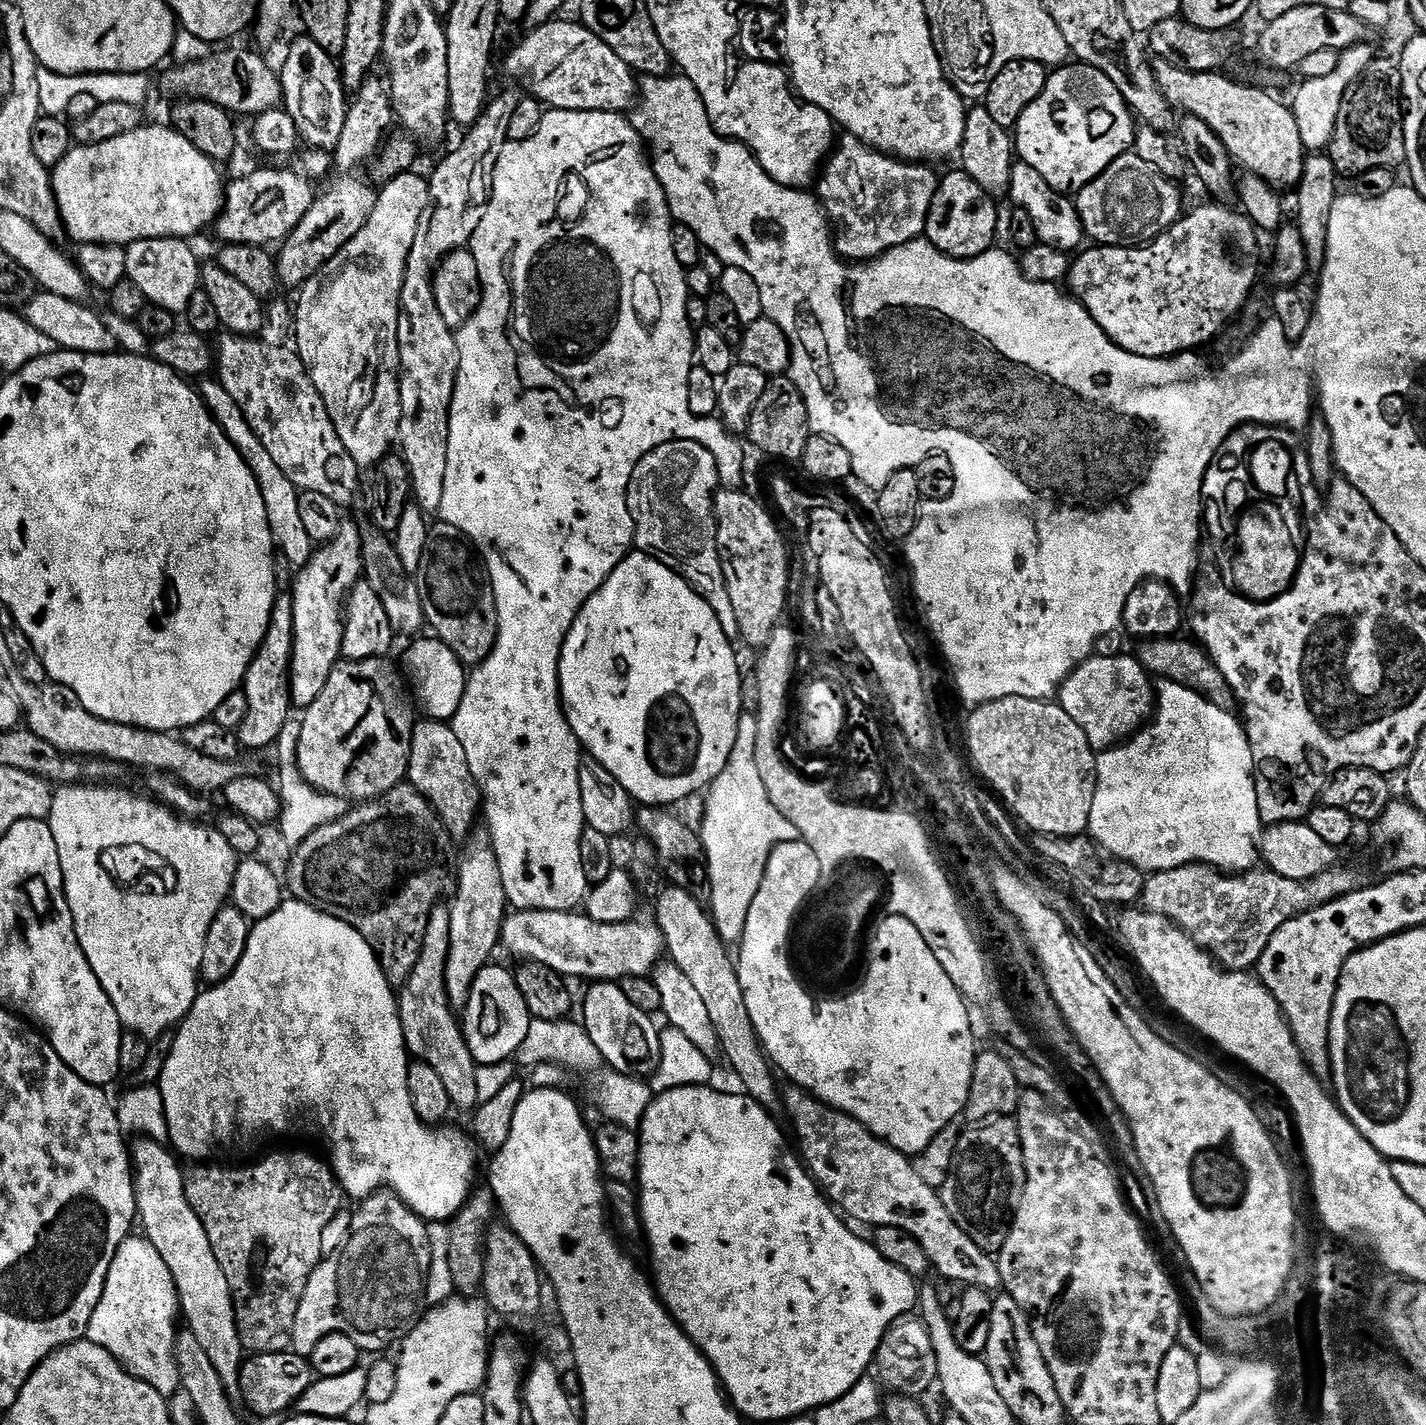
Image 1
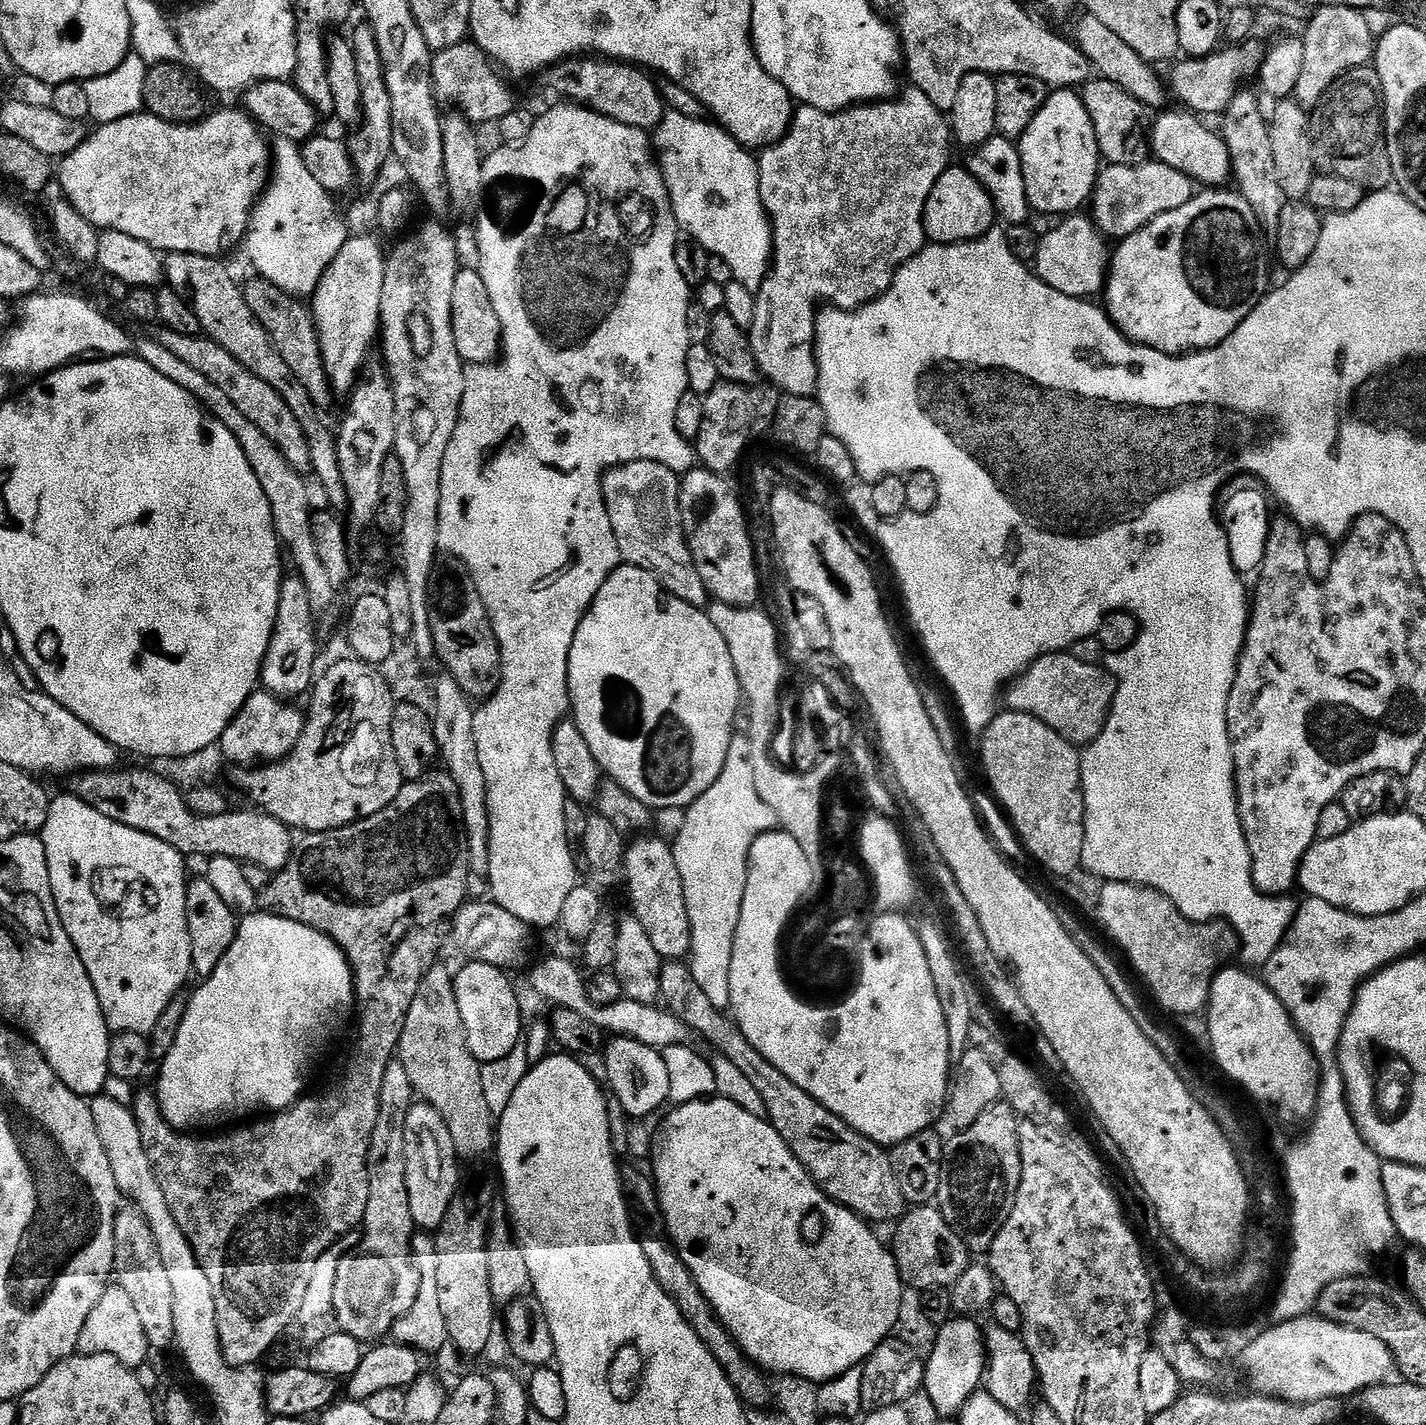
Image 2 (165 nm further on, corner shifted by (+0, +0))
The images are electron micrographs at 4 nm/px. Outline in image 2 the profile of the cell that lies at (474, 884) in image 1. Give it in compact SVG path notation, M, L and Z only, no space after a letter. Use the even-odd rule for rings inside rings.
M444 674L434 691L438 698L438 714L431 719L432 732L436 735L439 755L444 755L446 770L456 780L462 798L462 818L468 835L468 855L473 869L488 867L488 839L490 838L490 818L488 812L488 787L486 774L482 774L482 762L478 758L478 742L474 738L476 708L470 697L460 688L460 681Z

